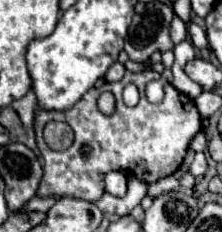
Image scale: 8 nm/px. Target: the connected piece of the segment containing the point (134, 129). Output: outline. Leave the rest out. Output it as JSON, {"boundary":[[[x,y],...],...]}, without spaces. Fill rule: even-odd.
{"boundary":[[[152,69],[142,73],[126,73],[124,79],[116,83],[104,83],[102,87],[92,87],[84,93],[84,97],[68,111],[36,111],[34,117],[34,131],[40,155],[44,157],[44,175],[38,187],[38,197],[80,197],[86,201],[96,203],[104,193],[104,175],[108,171],[130,171],[134,177],[154,183],[162,177],[172,175],[184,161],[188,151],[190,139],[200,131],[202,119],[194,105],[194,101],[180,93],[174,85],[164,83],[164,101],[160,105],[152,105],[146,95],[144,87],[146,81],[160,79],[160,75]],[[126,83],[134,83],[140,89],[140,103],[136,107],[126,107],[122,103],[122,89]],[[112,91],[116,97],[116,111],[114,115],[106,117],[98,111],[96,99],[100,93]],[[60,119],[66,121],[74,129],[74,143],[66,151],[52,151],[46,147],[42,139],[42,129],[46,121]],[[84,145],[90,147],[88,153],[80,151]]]}

